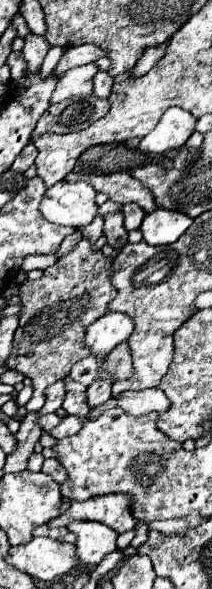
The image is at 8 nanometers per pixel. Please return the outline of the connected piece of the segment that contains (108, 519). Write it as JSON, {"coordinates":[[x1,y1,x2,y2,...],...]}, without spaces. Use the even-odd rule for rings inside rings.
{"coordinates":[[106,494,84,502,70,502,70,508,48,522,48,526,68,526,74,520,96,520,112,530,126,532,136,526,137,520,130,510,130,496,126,494]]}

